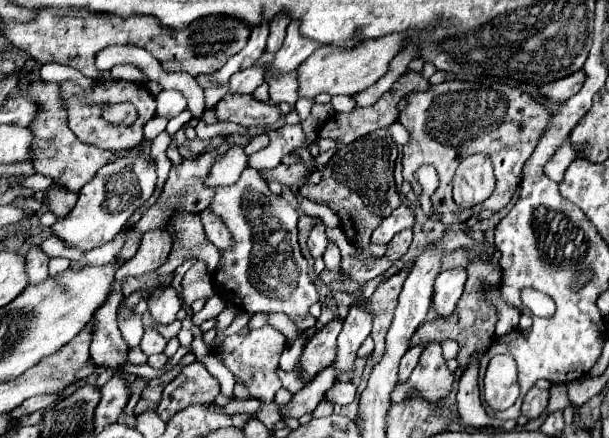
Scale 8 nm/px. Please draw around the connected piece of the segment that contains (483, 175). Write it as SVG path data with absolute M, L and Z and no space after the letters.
M468 156L454 176L454 200L471 208L490 197L496 186L492 164L488 156Z

